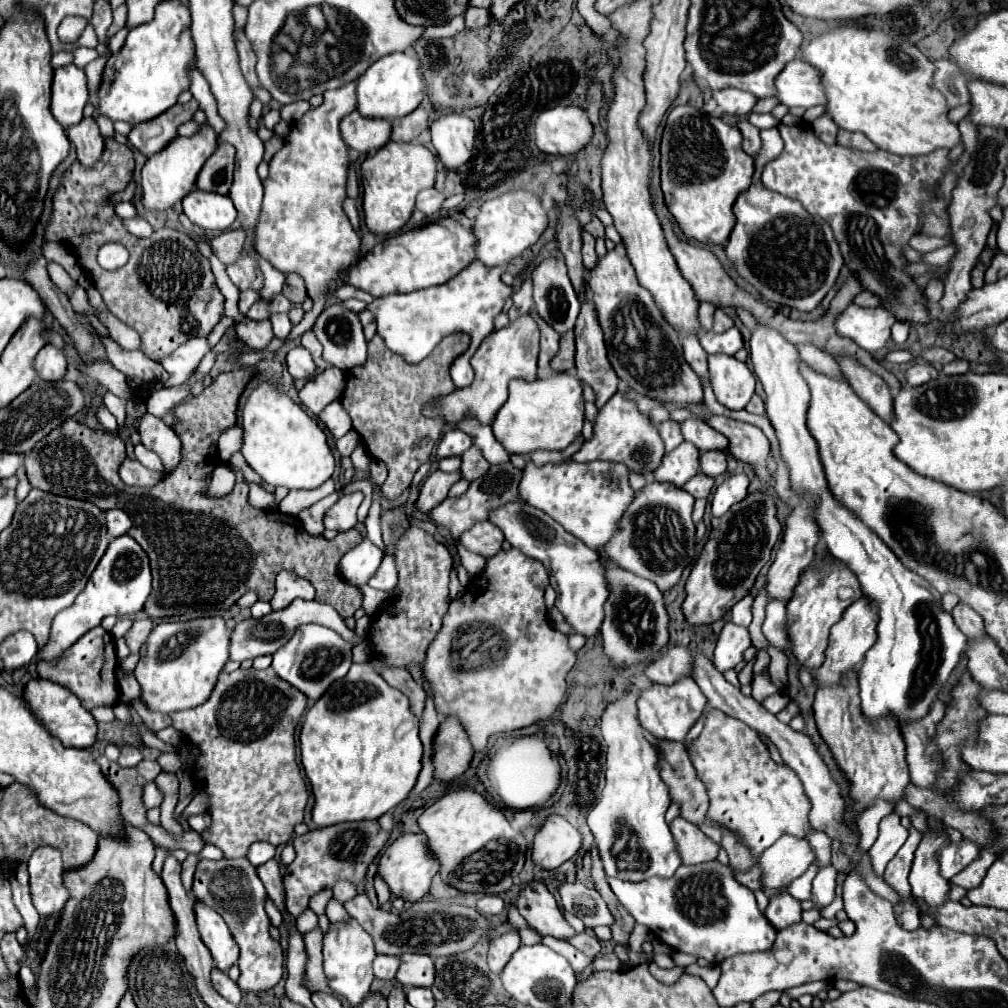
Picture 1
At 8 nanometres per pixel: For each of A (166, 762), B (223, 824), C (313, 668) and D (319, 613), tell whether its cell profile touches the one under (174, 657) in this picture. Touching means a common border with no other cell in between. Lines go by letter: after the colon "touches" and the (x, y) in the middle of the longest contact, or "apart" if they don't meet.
A: apart
B: touches (201, 703)
C: apart
D: touches (228, 644)

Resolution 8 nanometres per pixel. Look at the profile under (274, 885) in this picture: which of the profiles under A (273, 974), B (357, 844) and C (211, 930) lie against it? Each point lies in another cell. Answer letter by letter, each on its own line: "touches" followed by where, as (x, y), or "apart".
A: touches (261, 881)
B: touches (285, 893)
C: apart

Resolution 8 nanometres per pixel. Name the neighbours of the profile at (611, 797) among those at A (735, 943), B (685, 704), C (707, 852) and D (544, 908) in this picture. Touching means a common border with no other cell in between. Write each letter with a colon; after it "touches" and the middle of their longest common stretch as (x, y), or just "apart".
A: touches (645, 879)
B: touches (637, 713)
C: touches (675, 843)
D: apart

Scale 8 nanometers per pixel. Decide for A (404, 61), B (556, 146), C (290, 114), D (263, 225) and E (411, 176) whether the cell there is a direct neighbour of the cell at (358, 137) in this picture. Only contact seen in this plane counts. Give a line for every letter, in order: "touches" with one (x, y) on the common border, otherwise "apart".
A: touches (372, 118)
B: apart
C: apart
D: touches (340, 132)
E: touches (377, 149)

